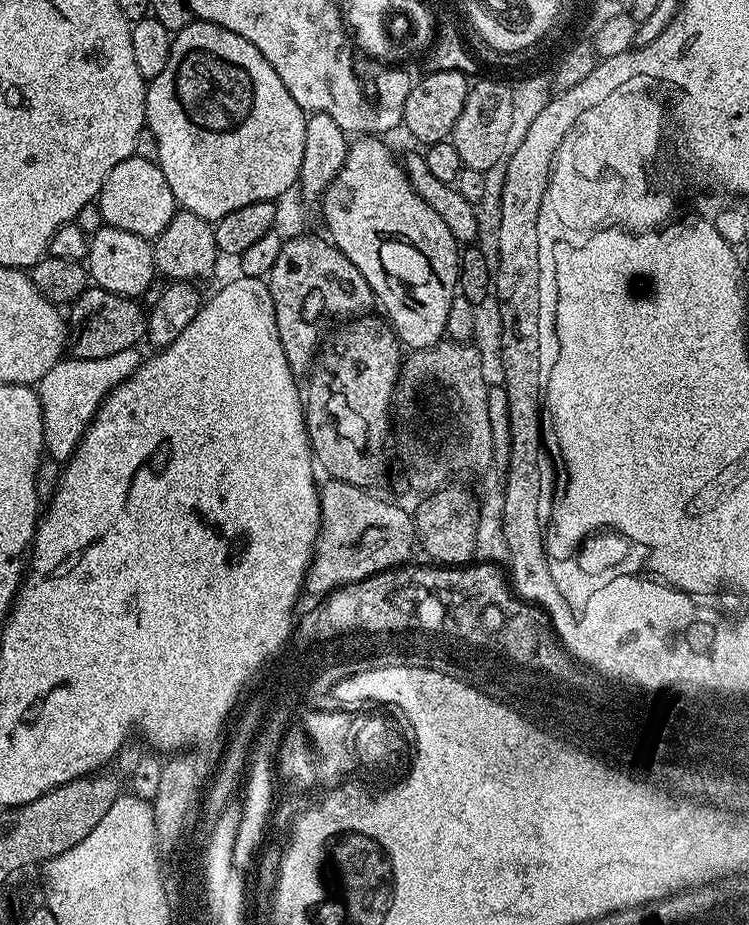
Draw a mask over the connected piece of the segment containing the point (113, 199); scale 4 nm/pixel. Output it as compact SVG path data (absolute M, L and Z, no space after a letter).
M137 156L118 162L118 166L114 166L110 174L106 174L98 203L107 227L130 230L130 234L138 234L149 242L155 240L158 234L162 234L166 226L170 226L170 218L174 218L178 210L174 194L166 183L159 164Z

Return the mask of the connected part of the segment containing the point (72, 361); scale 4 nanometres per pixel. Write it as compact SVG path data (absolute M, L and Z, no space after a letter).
M127 348L106 358L61 358L43 375L36 385L39 405L42 406L43 440L47 455L59 464L67 463L90 421L96 416L101 402L109 392L133 375L142 363L140 350Z

